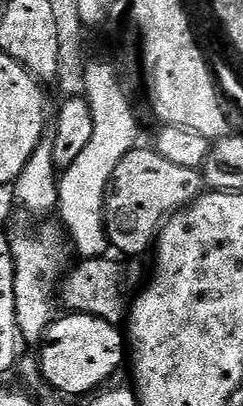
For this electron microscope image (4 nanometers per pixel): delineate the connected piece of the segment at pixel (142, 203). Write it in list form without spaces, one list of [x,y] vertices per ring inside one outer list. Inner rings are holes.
[[[152,147],[131,149],[114,169],[104,197],[109,246],[132,257],[147,249],[149,252],[155,246],[164,222],[185,205],[192,204],[205,189],[206,182],[200,169],[178,167],[178,163],[170,163],[170,159]]]

